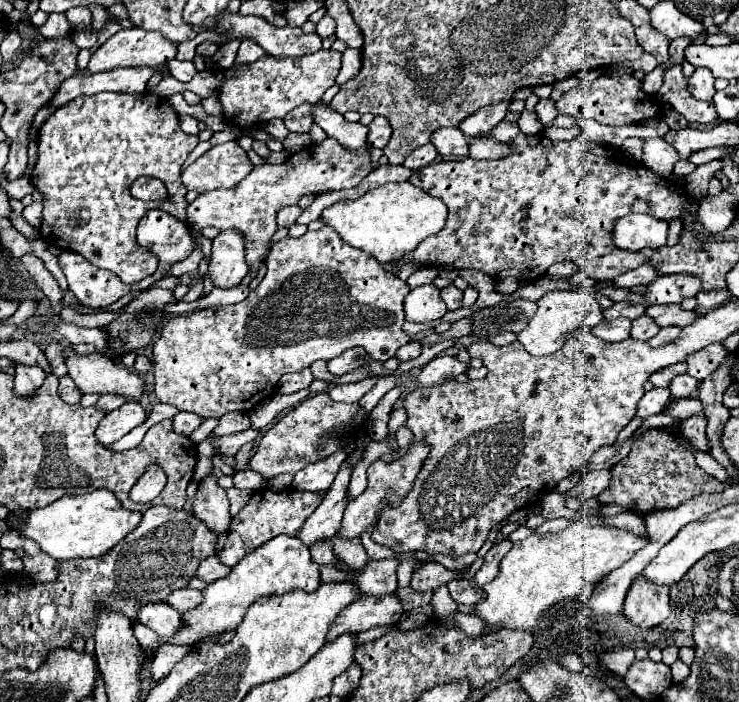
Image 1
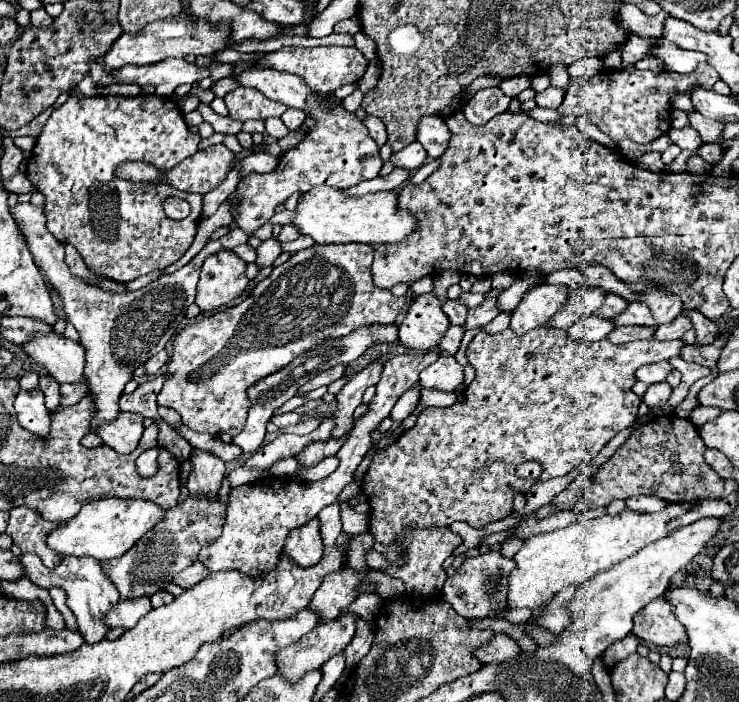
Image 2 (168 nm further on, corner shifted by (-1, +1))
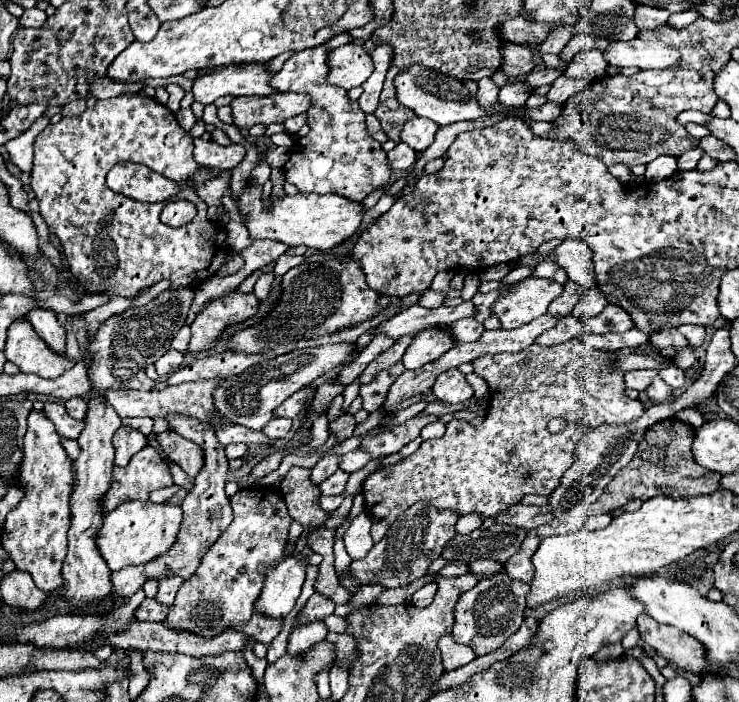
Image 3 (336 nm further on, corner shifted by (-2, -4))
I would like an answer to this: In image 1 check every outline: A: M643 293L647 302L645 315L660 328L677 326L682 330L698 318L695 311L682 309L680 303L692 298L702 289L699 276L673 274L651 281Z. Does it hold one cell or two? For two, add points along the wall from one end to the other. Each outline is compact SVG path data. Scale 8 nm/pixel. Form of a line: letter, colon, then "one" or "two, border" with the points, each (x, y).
A: two, border (679, 304), (649, 304), (647, 306)

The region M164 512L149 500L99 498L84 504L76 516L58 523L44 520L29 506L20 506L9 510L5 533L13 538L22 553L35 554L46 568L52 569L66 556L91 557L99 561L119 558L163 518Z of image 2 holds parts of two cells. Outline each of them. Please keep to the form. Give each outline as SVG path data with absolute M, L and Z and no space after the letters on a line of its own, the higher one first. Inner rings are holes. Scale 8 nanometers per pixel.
M99 498L84 504L76 516L61 521L49 531L46 542L57 554L66 556L91 557L96 560L119 558L135 545L146 532L154 527L165 510L149 500L120 498Z
M20 506L9 510L9 520L5 533L8 533L13 538L14 545L20 547L22 553L35 554L42 560L41 562L46 568L52 569L54 566L59 565L59 562L63 559L62 554L54 552L46 542L49 531L53 530L55 526L59 526L58 521L44 520L41 514L32 510L29 506Z

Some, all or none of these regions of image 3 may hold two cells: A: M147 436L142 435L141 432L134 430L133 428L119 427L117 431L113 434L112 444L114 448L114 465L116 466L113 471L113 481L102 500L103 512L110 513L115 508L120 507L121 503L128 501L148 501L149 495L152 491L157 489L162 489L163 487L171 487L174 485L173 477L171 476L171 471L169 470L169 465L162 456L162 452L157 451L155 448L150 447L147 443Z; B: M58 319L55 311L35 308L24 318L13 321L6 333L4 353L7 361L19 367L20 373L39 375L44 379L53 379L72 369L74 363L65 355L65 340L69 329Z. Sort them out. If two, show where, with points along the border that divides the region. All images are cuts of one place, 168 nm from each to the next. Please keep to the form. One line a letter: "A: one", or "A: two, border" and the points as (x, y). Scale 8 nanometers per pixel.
A: two, border (147, 443), (129, 460), (126, 466), (116, 467)
B: two, border (24, 317), (36, 334), (52, 351), (64, 354)

